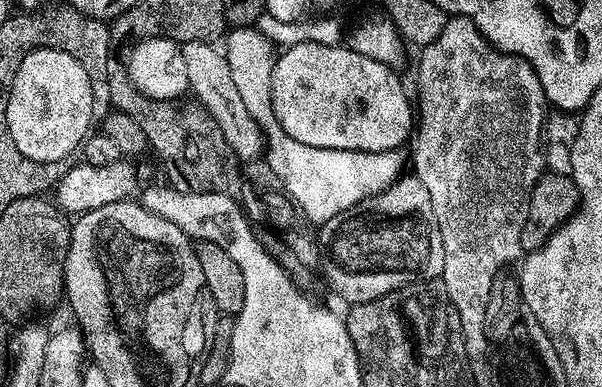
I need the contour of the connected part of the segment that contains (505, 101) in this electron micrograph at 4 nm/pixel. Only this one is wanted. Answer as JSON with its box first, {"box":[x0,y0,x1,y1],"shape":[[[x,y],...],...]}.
{"box":[410,18,546,369],"shape":[[[449,18],[442,33],[423,47],[419,55],[420,65],[416,71],[416,79],[420,82],[418,134],[412,155],[410,151],[410,163],[416,166],[414,174],[426,185],[430,205],[434,205],[444,250],[442,285],[458,313],[458,321],[462,321],[464,352],[473,368],[480,369],[487,349],[480,336],[480,326],[482,316],[490,309],[492,286],[503,267],[521,258],[522,229],[530,213],[530,197],[534,185],[538,185],[546,173],[543,140],[546,100],[531,65],[525,59],[491,47],[469,19]]]}

